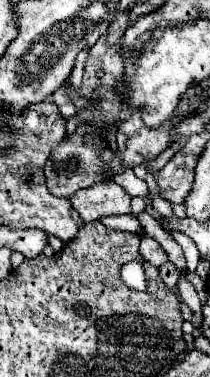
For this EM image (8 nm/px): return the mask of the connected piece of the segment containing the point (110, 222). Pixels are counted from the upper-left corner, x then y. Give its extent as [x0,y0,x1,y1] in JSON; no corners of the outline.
[100,215,142,233]

